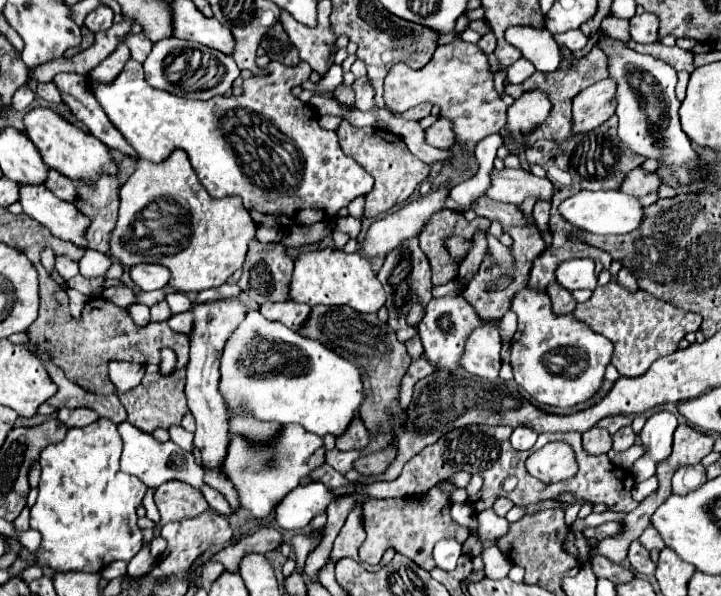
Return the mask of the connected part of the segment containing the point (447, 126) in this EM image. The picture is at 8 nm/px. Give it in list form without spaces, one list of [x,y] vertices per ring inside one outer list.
[[[440,118],[438,122],[434,122],[428,128],[428,142],[432,142],[432,146],[436,148],[452,148],[456,144],[456,136],[452,130],[452,122],[448,122],[446,118]]]

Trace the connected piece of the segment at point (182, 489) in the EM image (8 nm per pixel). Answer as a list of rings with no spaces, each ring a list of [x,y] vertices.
[[[170,480],[158,486],[154,492],[154,502],[162,516],[158,522],[160,526],[182,518],[192,518],[208,510],[208,502],[202,492],[180,480]]]

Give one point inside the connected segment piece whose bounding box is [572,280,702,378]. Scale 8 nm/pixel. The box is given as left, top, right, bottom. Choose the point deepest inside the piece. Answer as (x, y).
(642, 328)

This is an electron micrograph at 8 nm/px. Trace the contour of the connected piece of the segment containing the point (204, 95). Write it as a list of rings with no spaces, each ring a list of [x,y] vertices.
[[[174,36],[154,44],[150,56],[144,62],[144,72],[150,86],[182,98],[196,100],[210,100],[214,96],[226,94],[232,88],[232,82],[240,76],[240,68],[236,66],[232,56],[220,54],[218,50],[212,50],[208,46],[186,42]]]

